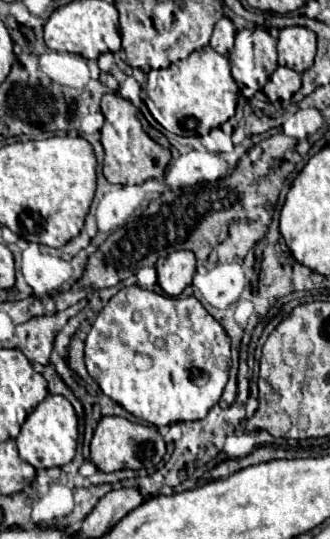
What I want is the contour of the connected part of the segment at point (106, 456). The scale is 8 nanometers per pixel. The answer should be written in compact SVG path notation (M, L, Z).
M105 417L99 421L91 441L91 461L99 471L111 473L119 469L147 469L153 473L165 455L165 441L151 425L131 423L125 417Z

